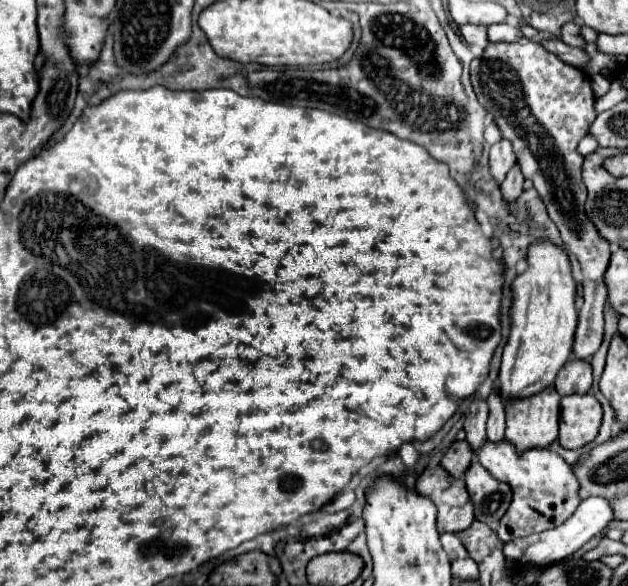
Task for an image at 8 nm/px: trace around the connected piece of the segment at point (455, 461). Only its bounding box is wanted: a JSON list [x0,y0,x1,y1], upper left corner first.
[441,441,473,479]

